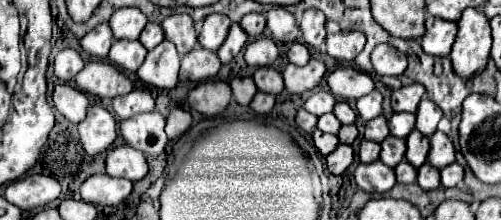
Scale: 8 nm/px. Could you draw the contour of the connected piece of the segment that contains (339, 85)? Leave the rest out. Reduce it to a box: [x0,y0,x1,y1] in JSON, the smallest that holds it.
[327,67,375,99]

